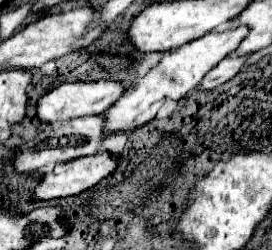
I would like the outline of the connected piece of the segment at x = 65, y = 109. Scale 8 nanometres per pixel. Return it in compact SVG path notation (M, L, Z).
M109 80L61 84L37 98L35 118L45 124L59 124L69 118L103 114L119 94L123 94L123 84Z

